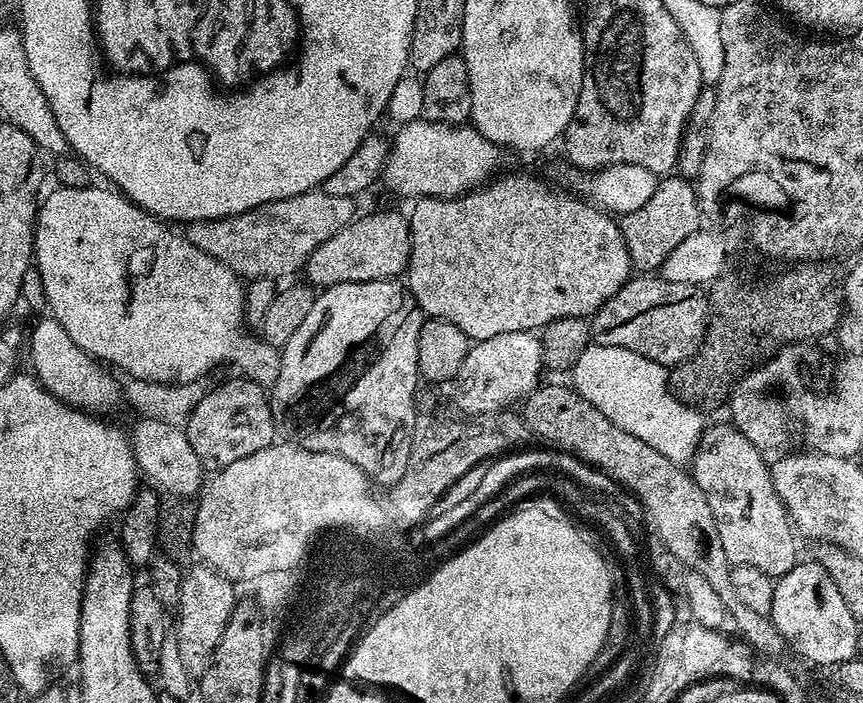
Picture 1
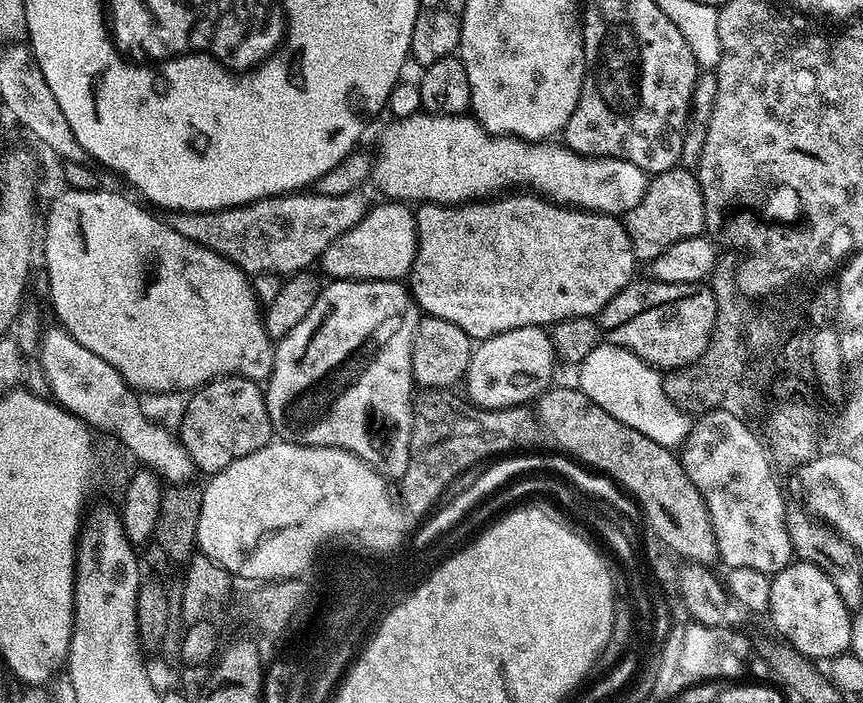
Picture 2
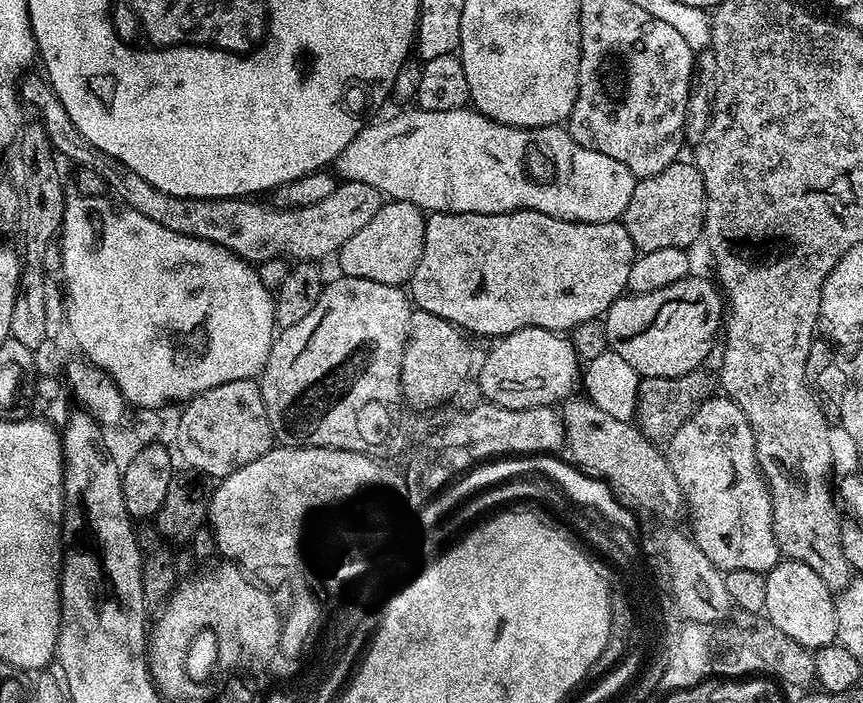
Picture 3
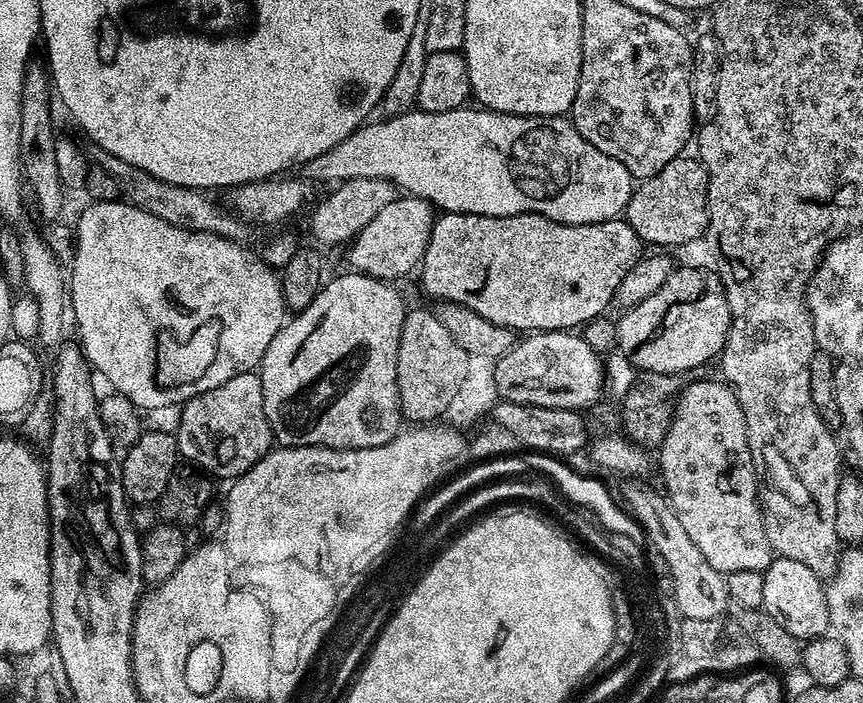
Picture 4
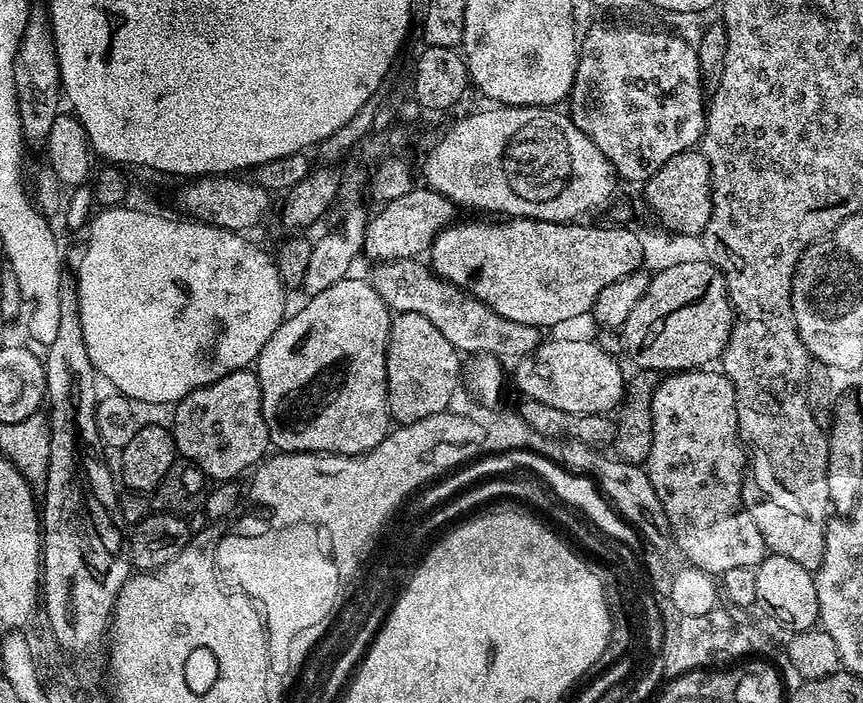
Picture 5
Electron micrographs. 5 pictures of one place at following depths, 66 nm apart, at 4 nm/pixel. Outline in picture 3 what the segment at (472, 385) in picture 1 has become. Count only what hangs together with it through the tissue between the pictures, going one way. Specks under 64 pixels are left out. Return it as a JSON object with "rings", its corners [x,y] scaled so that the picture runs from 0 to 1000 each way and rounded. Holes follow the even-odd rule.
{"rings":[[[603,467],[589,478],[578,479],[570,496],[564,496],[556,531],[556,558],[562,570],[579,579],[610,583],[612,579],[644,578],[659,568],[674,541],[674,512],[669,505],[662,482],[657,477],[638,472],[632,467]]]}

